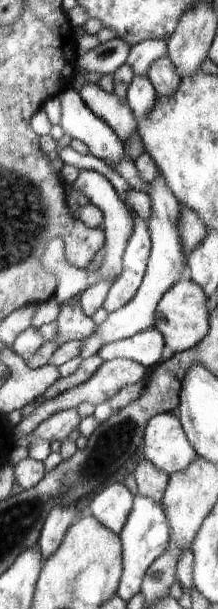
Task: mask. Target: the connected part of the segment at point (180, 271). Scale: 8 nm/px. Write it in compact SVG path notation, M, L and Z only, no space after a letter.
M160 171L153 173L150 180L150 219L147 221L148 233L150 233L151 250L147 261L147 268L136 295L128 300L128 303L118 309L108 313L106 321L95 327L94 333L90 337L82 338L84 345L80 347L80 357L82 359L98 353L98 350L105 343L122 341L137 333L154 329L154 311L162 299L162 295L173 285L176 285L182 277L187 276L187 258L184 255L184 241L178 235L178 221L180 221L180 204L174 199L172 191L166 185L164 174Z

